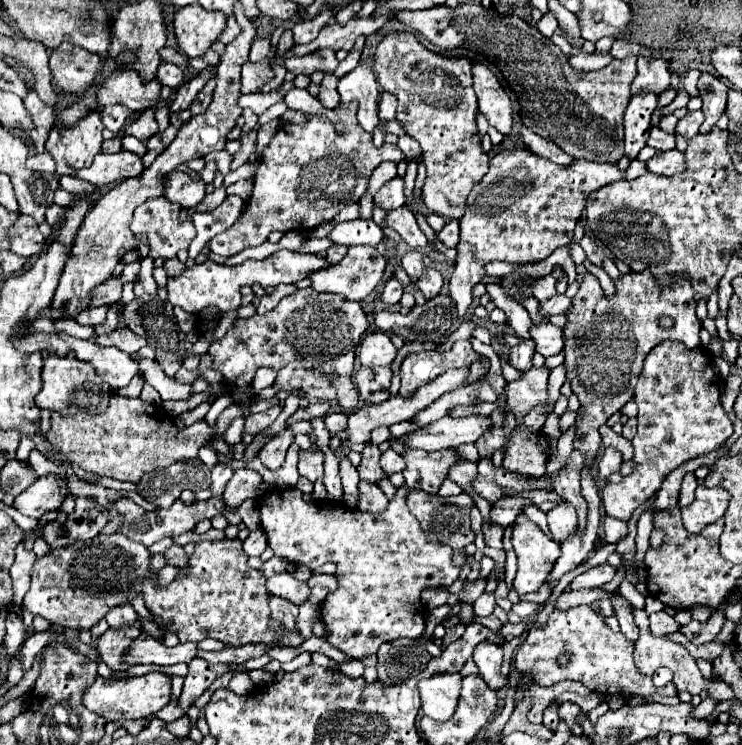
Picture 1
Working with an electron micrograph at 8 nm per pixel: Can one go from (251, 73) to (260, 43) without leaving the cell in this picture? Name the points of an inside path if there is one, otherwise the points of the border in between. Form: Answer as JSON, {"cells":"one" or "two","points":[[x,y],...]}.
{"cells":"two","points":[[249,61],[259,63],[264,61],[264,59],[271,59]]}

